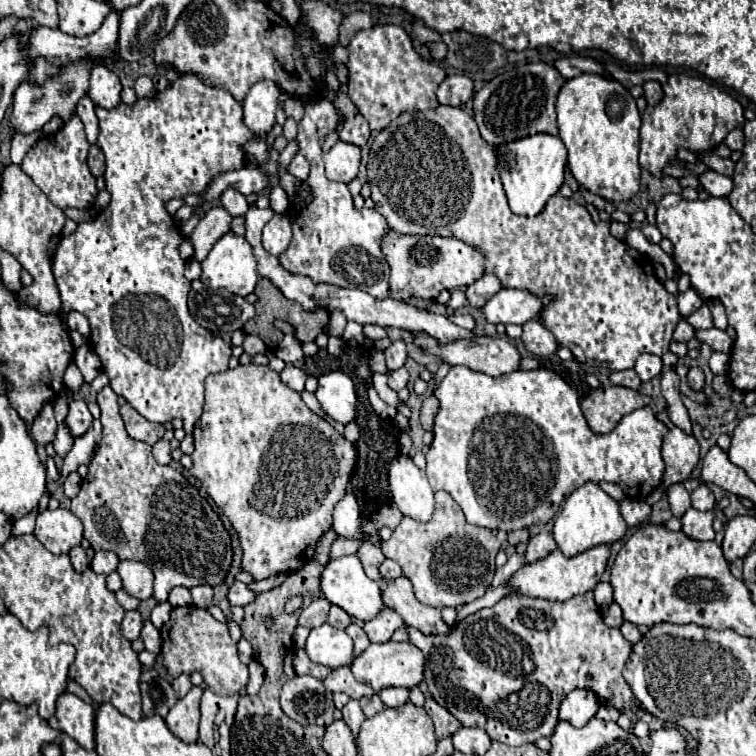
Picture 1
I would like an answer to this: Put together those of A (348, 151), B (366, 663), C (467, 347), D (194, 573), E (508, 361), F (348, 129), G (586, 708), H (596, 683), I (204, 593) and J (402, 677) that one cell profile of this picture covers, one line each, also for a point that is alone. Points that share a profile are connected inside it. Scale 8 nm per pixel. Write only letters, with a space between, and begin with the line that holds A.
A
B J
C E
D
F
G
H
I

